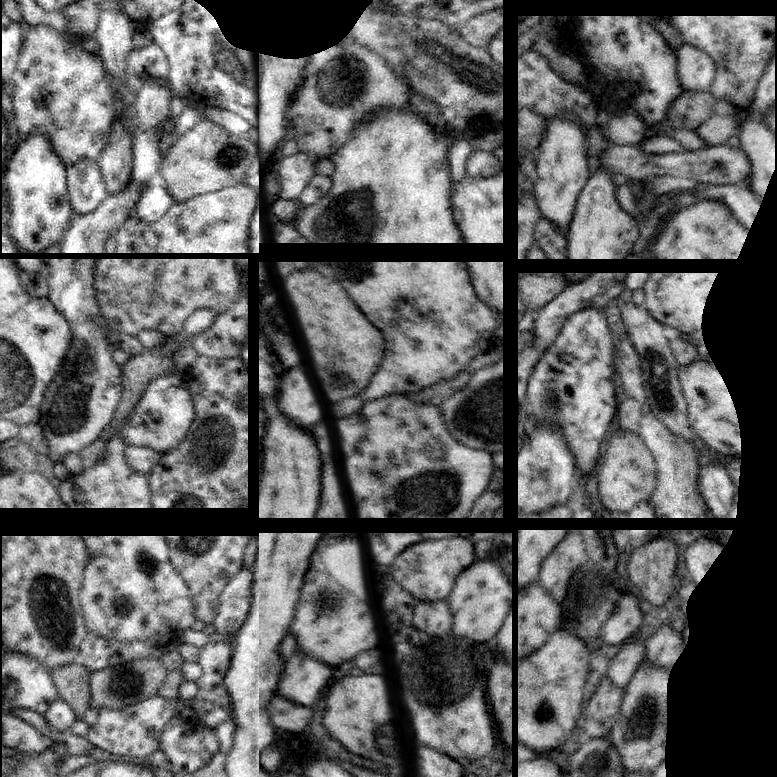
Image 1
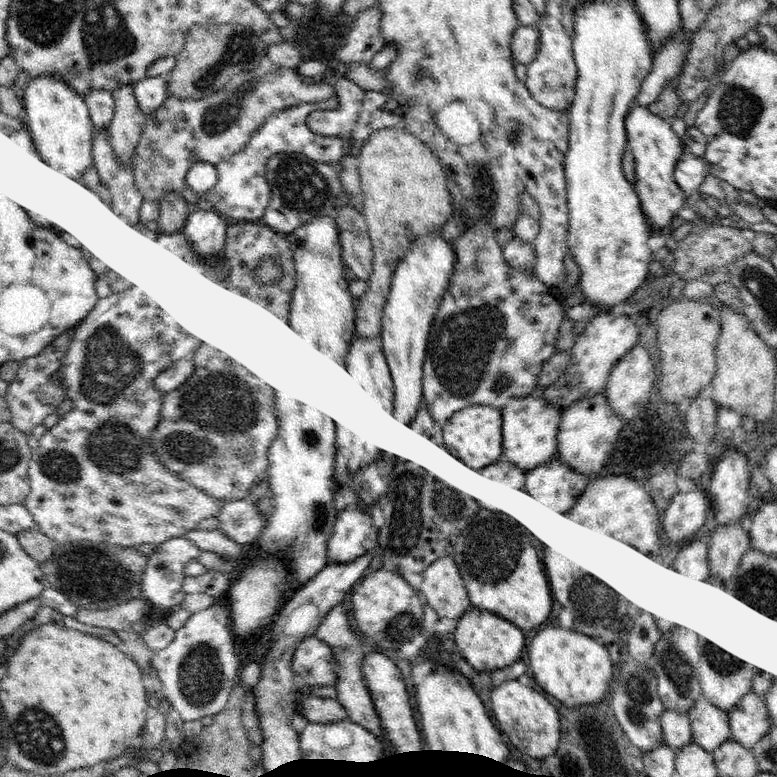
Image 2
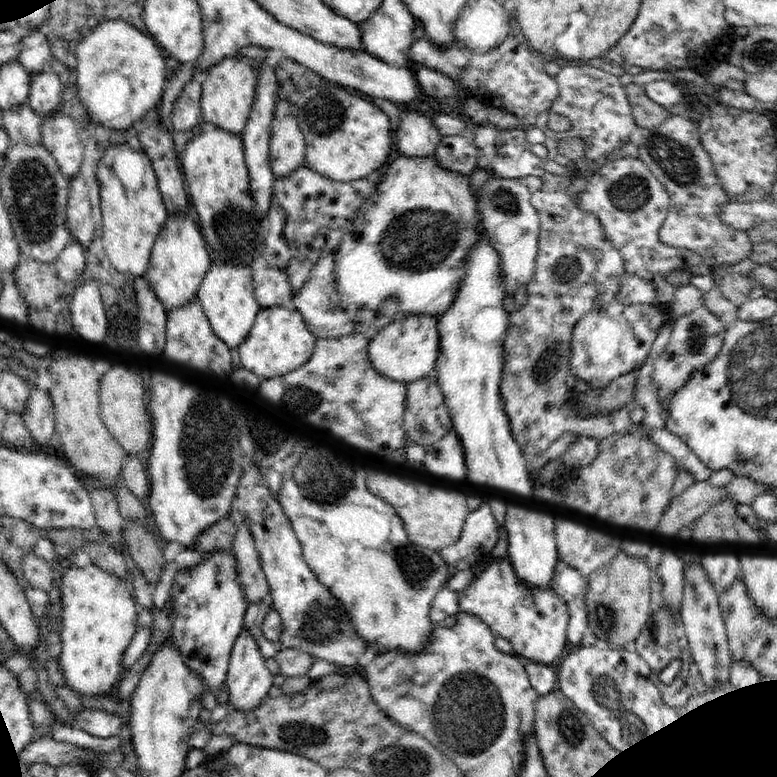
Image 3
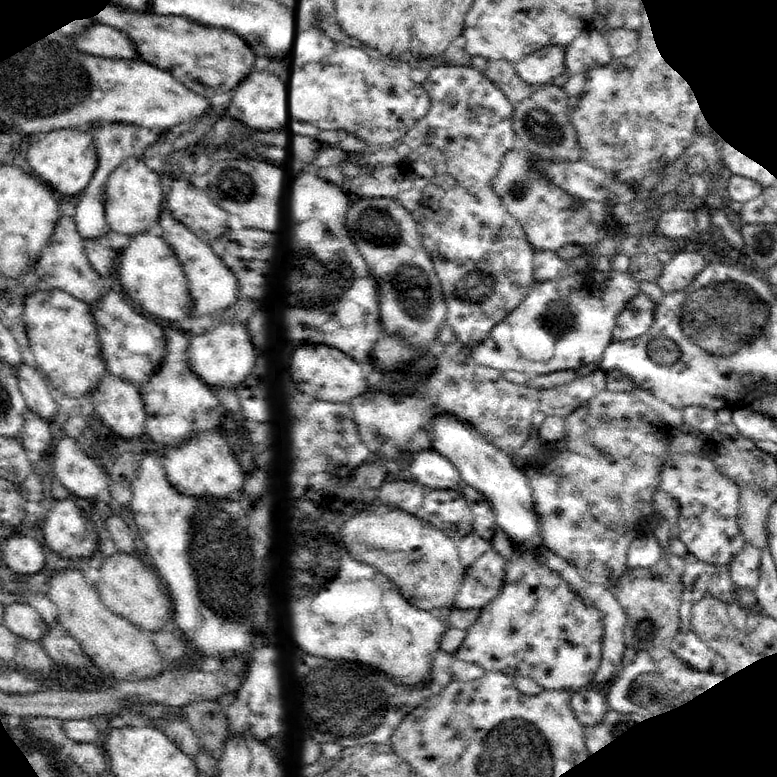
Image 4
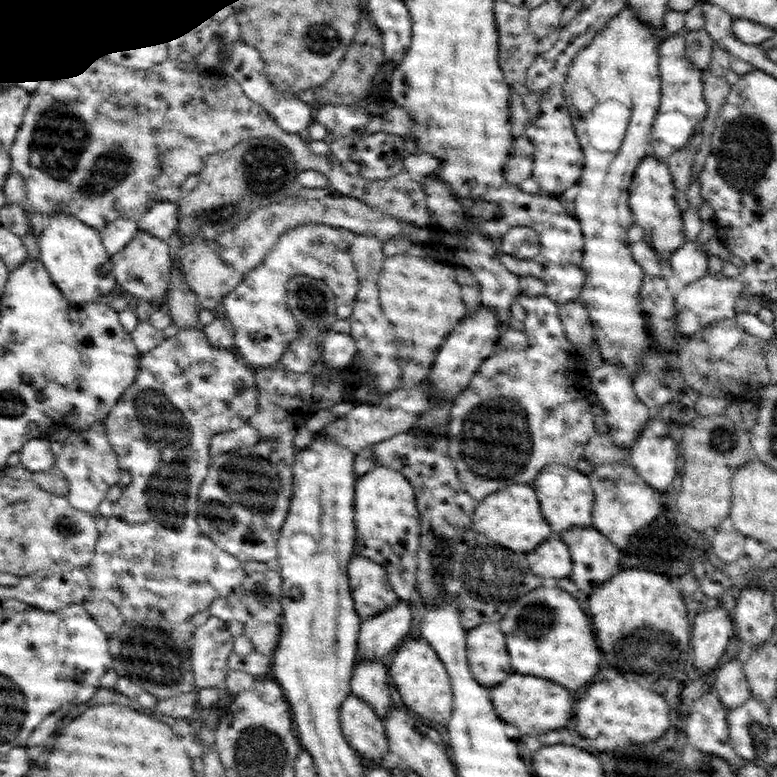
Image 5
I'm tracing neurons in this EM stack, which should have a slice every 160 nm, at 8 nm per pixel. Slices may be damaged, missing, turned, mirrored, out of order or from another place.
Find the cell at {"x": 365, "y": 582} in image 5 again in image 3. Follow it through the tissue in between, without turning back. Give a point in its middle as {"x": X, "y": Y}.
{"x": 417, "y": 136}

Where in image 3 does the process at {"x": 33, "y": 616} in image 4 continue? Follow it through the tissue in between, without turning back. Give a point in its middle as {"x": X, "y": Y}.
{"x": 12, "y": 393}

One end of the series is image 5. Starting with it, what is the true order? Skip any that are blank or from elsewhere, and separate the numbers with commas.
5, 2, 1, 3, 4

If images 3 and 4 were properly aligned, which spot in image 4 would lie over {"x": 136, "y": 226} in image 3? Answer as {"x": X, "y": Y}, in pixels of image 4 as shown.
{"x": 81, "y": 358}

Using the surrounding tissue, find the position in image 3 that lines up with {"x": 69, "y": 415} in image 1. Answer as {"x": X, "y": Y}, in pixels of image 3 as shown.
{"x": 696, "y": 339}

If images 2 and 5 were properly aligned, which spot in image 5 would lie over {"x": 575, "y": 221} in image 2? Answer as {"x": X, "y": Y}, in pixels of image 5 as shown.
{"x": 590, "y": 315}

